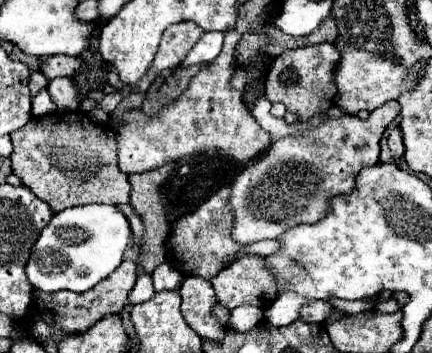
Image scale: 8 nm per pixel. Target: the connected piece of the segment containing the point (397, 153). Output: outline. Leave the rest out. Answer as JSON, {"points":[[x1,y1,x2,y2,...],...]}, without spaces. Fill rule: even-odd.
{"points":[[396,128,396,130,392,130,392,132,390,132,390,135,387,138,387,143,392,152,393,159,401,159,404,155,405,148,400,128]]}

